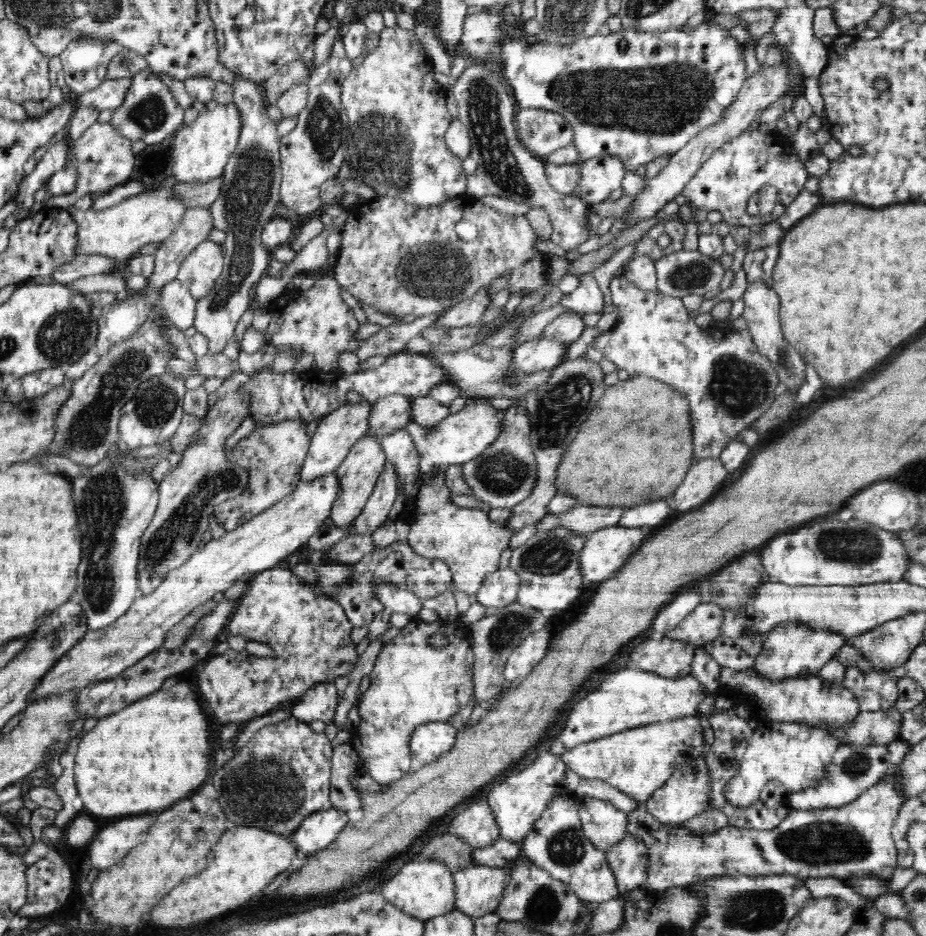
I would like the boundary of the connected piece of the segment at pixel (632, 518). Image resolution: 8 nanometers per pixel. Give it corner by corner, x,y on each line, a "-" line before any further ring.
656,500
647,504
636,505
636,508
625,510
619,518
619,525
624,528
642,528
642,526
658,526
670,516
670,501

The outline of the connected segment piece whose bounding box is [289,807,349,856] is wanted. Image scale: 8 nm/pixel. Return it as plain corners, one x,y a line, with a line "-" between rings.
318,810
302,820
289,839
296,850
308,856
336,840
348,822
345,810

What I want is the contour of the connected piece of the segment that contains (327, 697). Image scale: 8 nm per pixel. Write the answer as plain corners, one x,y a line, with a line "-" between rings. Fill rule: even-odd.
319,682
313,684
300,700
289,707
293,717
311,723
317,720
329,724
339,702
338,690
334,683

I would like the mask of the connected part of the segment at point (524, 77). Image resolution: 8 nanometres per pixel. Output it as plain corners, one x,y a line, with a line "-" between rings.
496,4
490,7
490,10
484,10
480,14
466,16
463,25
463,33
461,34
461,44
459,45
459,52
467,56
468,63
470,62
498,62
501,67
502,76
506,79
506,86
510,87
515,98
515,103
518,108
543,108
544,110
552,110
559,112
573,128
573,145
579,152
580,162
594,158
596,156
617,156
622,159
623,168
627,172
638,170
640,166
647,165
654,159
666,154
674,154
678,152
685,144
688,144
703,128
714,124
728,108
730,104
735,101
735,98
742,90
744,82
749,78
746,75
744,62
744,45
739,43
736,38
730,35
729,29
723,29
716,24
704,21
699,26
682,27
679,29
670,29
664,32
642,32
634,29
625,30
624,28
619,32
610,31
607,35
600,33
594,36
581,38
572,42
569,45
559,45
558,43
535,42
533,45
527,42
524,38
514,38
514,36
502,35
502,13
505,6

